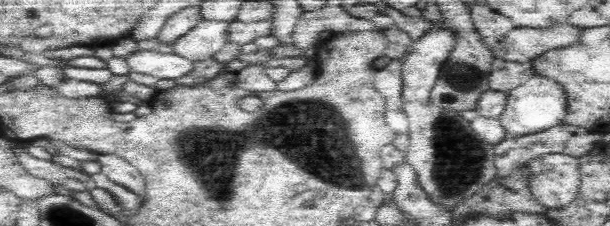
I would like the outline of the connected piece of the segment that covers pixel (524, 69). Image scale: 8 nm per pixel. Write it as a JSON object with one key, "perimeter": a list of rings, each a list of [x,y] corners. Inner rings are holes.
{"perimeter":[[[496,58],[491,66],[489,81],[491,89],[508,92],[523,85],[533,76],[530,62],[507,61]]]}

